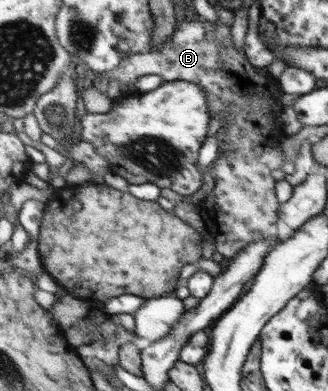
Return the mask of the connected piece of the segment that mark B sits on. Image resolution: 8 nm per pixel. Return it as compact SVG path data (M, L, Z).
M197 18L179 20L175 25L175 33L161 49L151 49L147 53L133 55L127 58L127 61L119 66L119 69L102 74L109 77L110 81L121 83L120 98L138 93L135 83L139 81L139 77L161 75L165 82L181 80L199 84L207 93L210 100L210 111L214 112L215 116L224 110L227 104L235 104L234 107L222 114L223 125L217 132L222 139L219 148L220 151L229 151L223 157L217 157L215 166L211 169L215 188L199 204L199 213L205 222L207 232L214 238L218 253L229 259L233 259L235 255L239 254L239 251L247 249L251 243L256 243L261 239L280 239L279 199L275 192L279 175L275 175L275 171L280 171L285 162L283 161L283 151L279 151L281 140L285 136L277 127L277 118L283 114L283 111L287 111L287 99L283 99L284 92L281 91L281 85L277 85L277 81L271 79L271 74L263 68L252 65L244 51L239 51L235 47L231 26L221 23L219 20L216 25L200 21Z

